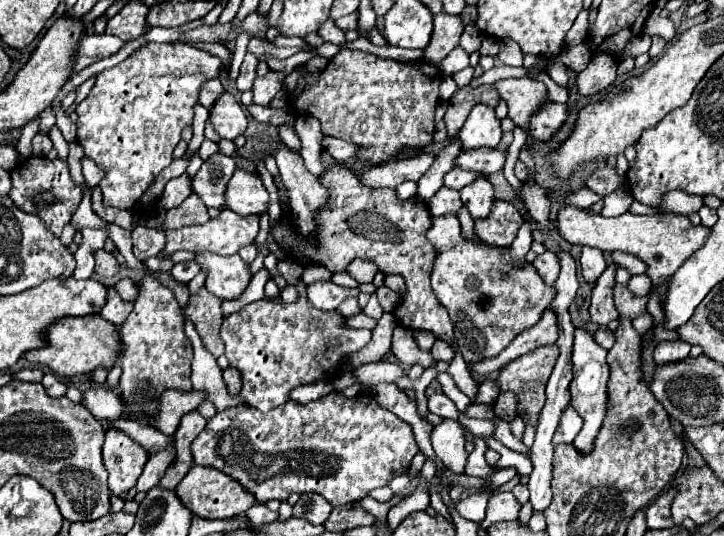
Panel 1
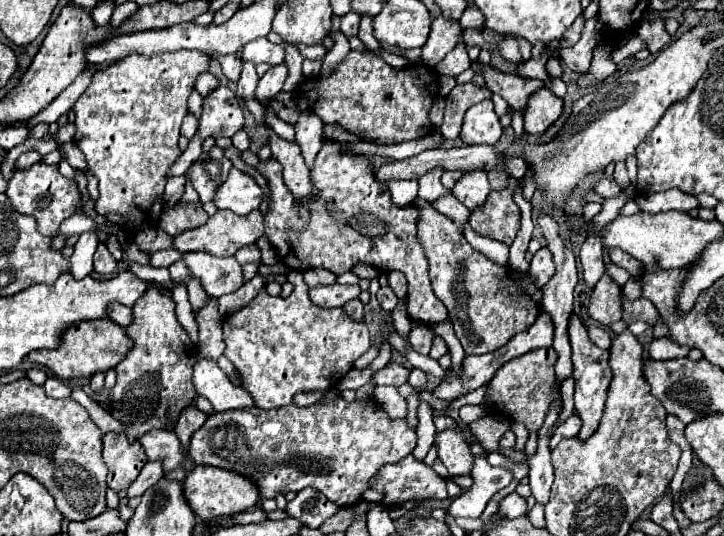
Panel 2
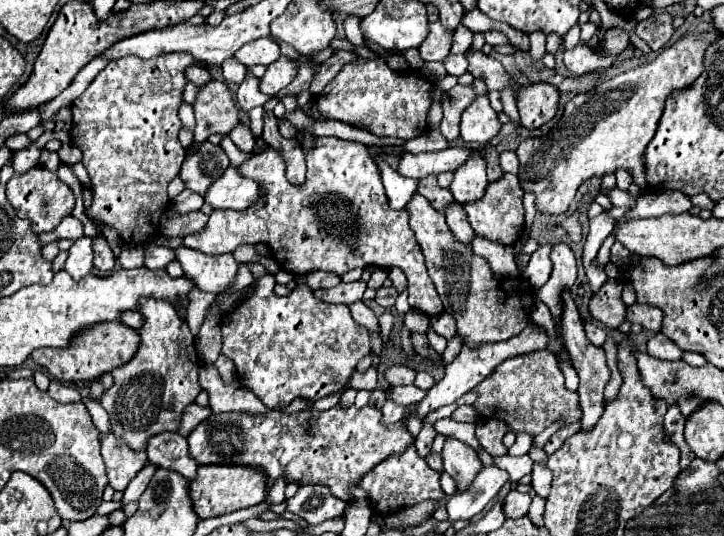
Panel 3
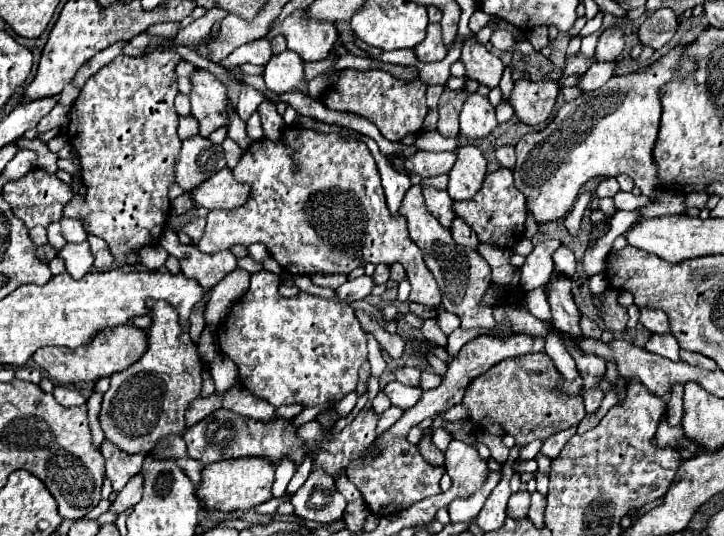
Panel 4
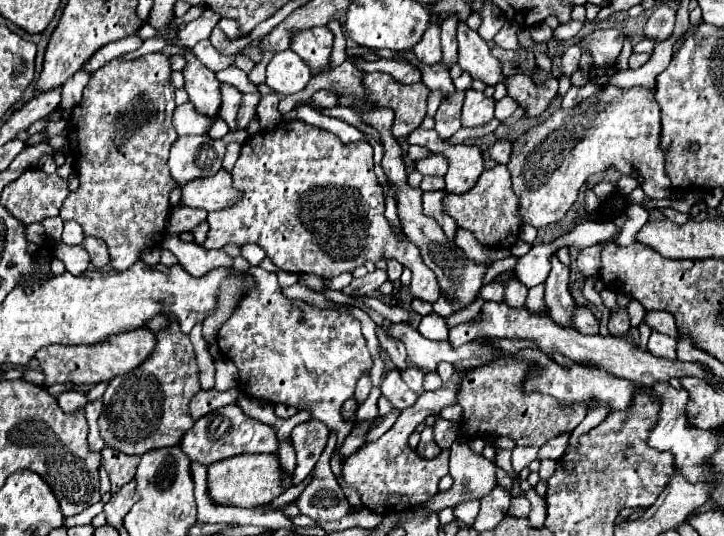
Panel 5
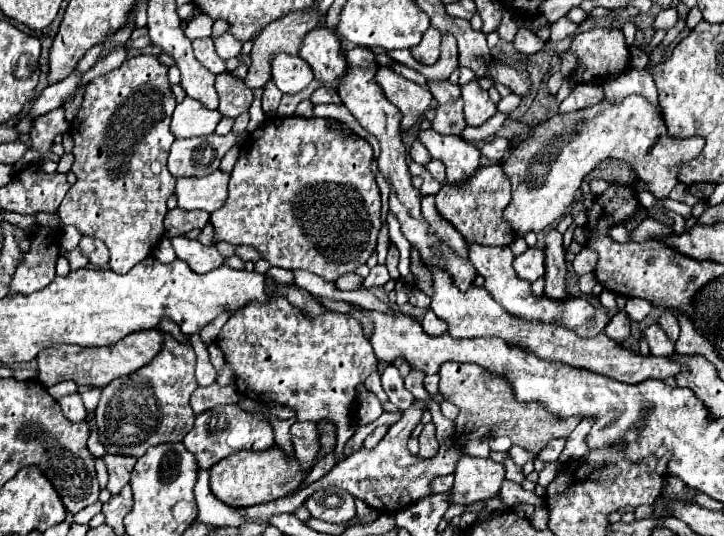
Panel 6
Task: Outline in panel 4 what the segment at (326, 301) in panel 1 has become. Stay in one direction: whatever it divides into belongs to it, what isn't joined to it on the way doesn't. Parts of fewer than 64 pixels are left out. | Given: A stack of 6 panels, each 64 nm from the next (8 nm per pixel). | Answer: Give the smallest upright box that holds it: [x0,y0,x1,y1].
[336,276,374,302]

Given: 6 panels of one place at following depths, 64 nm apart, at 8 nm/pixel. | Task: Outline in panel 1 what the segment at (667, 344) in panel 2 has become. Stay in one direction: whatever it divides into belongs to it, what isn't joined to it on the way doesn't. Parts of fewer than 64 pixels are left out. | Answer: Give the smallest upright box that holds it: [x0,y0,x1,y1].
[654,340,690,366]

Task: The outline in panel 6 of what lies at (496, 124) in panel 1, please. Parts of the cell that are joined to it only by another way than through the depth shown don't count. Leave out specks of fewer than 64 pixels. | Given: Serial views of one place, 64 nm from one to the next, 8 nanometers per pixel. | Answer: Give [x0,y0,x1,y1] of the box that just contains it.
[460,80,496,126]

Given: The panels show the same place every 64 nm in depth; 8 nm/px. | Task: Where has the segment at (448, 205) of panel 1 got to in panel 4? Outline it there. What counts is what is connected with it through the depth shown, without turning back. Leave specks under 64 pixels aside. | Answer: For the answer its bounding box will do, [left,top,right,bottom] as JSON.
[450,216,478,248]

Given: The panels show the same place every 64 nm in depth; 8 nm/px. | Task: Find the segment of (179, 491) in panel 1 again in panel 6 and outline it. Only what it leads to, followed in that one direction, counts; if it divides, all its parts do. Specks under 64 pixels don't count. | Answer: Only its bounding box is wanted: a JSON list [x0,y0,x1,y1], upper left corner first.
[210,446,306,508]

